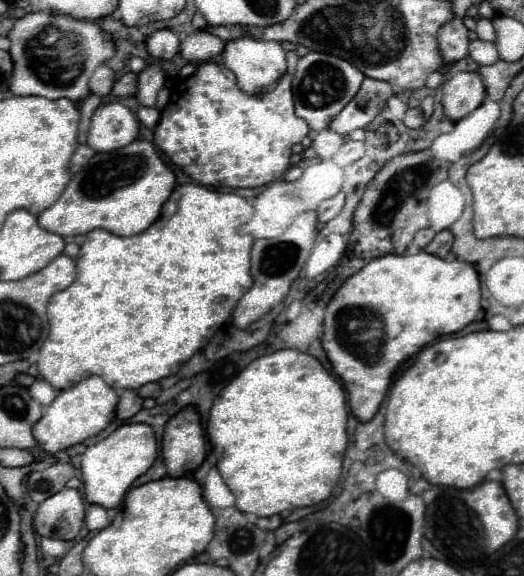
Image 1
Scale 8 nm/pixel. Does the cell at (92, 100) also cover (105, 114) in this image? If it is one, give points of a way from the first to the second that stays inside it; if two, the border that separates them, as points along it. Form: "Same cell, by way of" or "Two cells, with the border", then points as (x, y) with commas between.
Two cells, with the border (87, 144), (87, 134), (91, 125), (92, 115), (95, 113), (95, 110), (105, 102)

